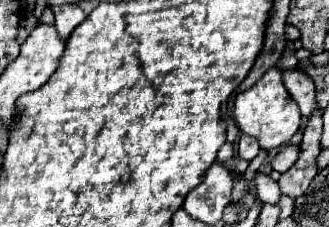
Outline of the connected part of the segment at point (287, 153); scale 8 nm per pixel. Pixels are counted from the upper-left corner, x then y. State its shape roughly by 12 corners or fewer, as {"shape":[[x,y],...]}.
{"shape":[[285,145],[271,159],[273,171],[285,173],[299,157],[299,147]]}

